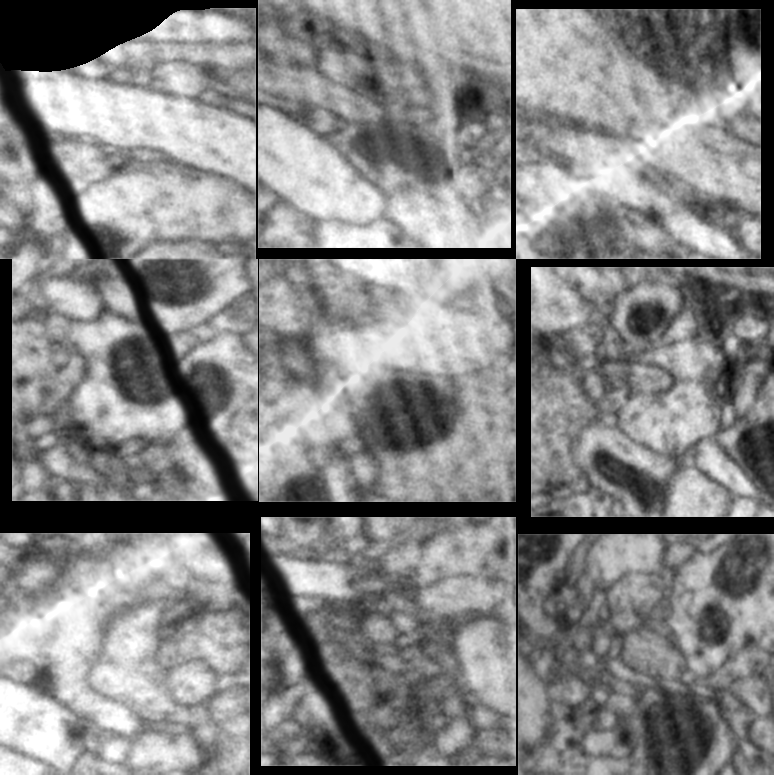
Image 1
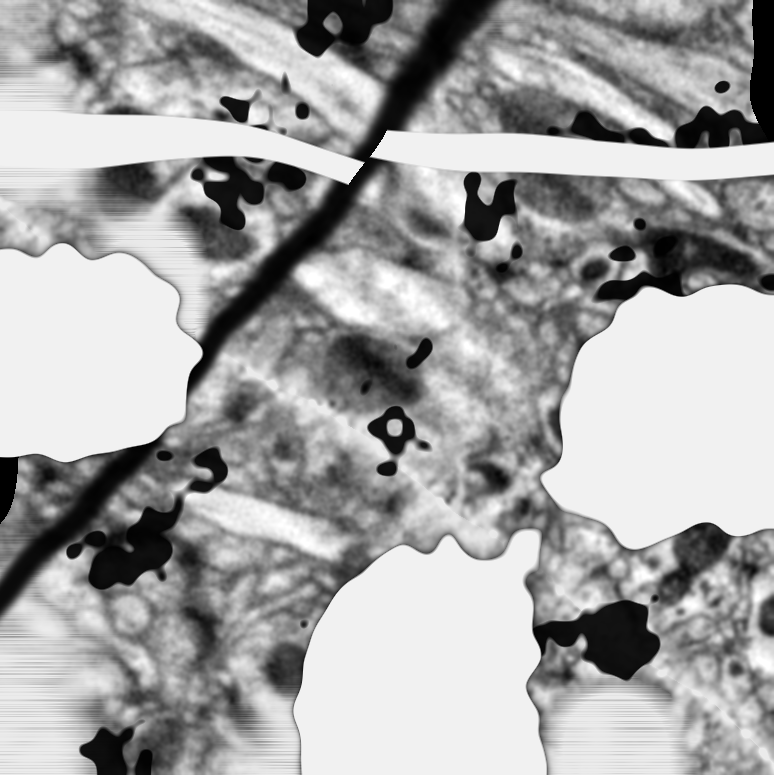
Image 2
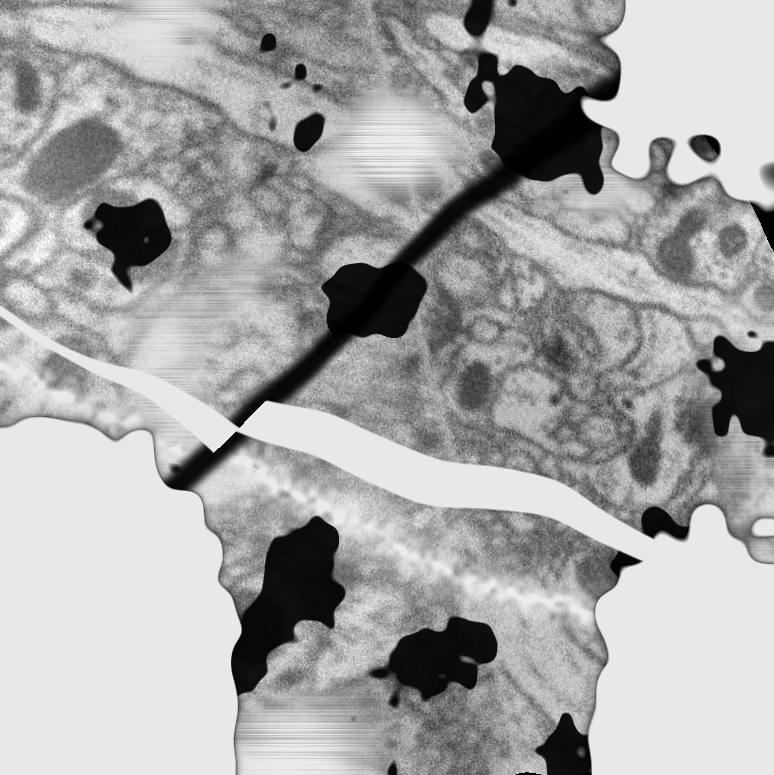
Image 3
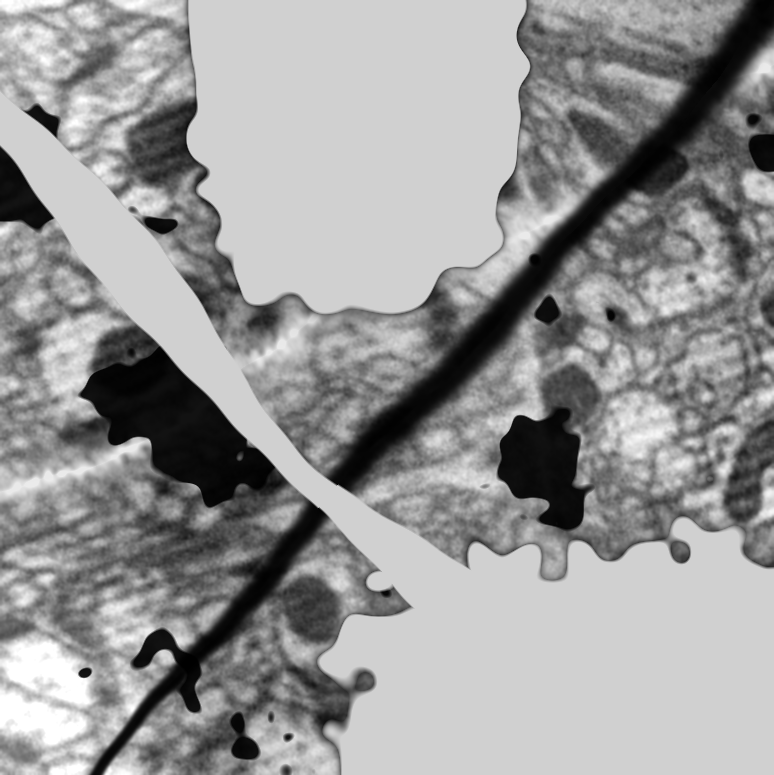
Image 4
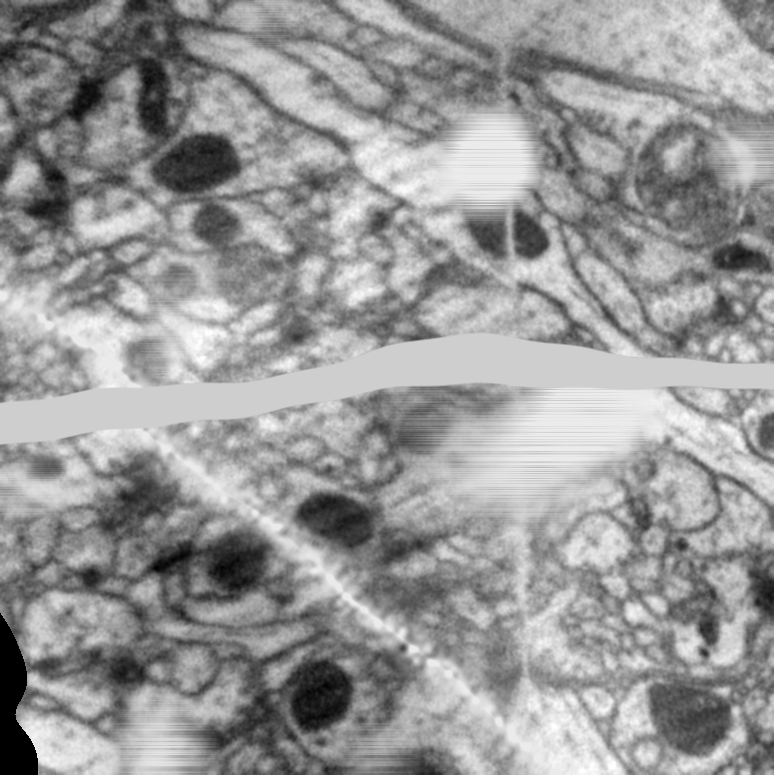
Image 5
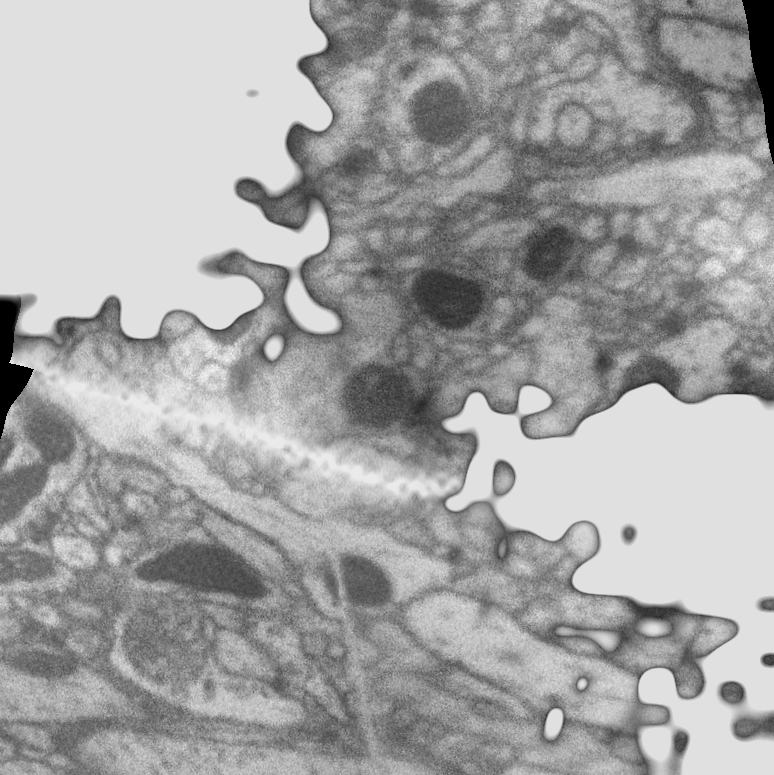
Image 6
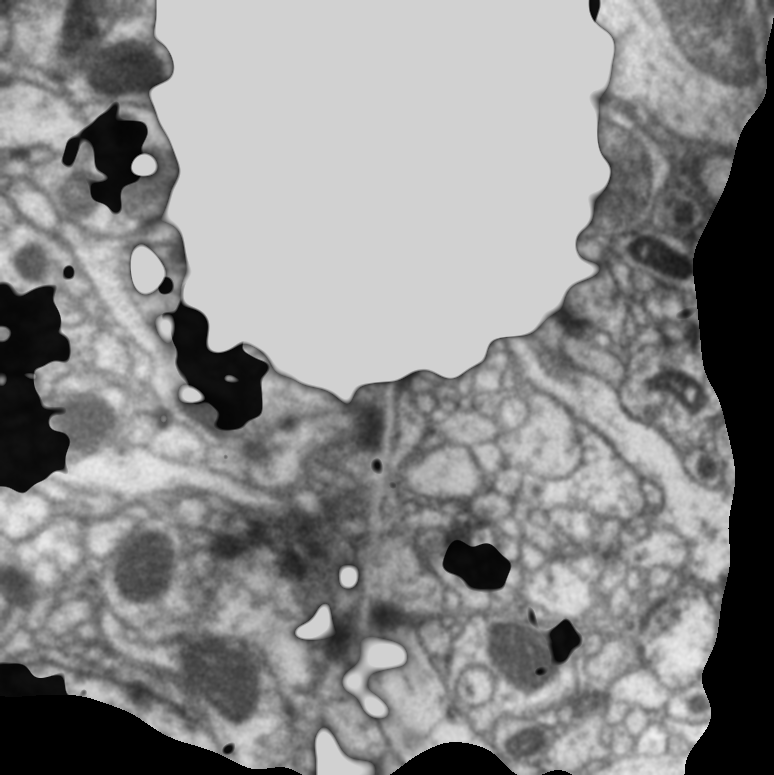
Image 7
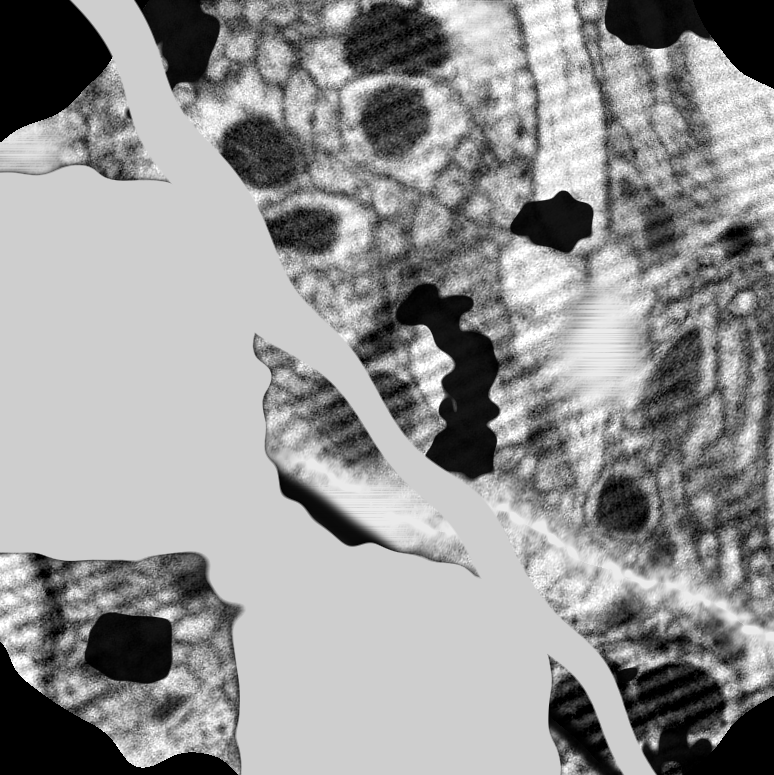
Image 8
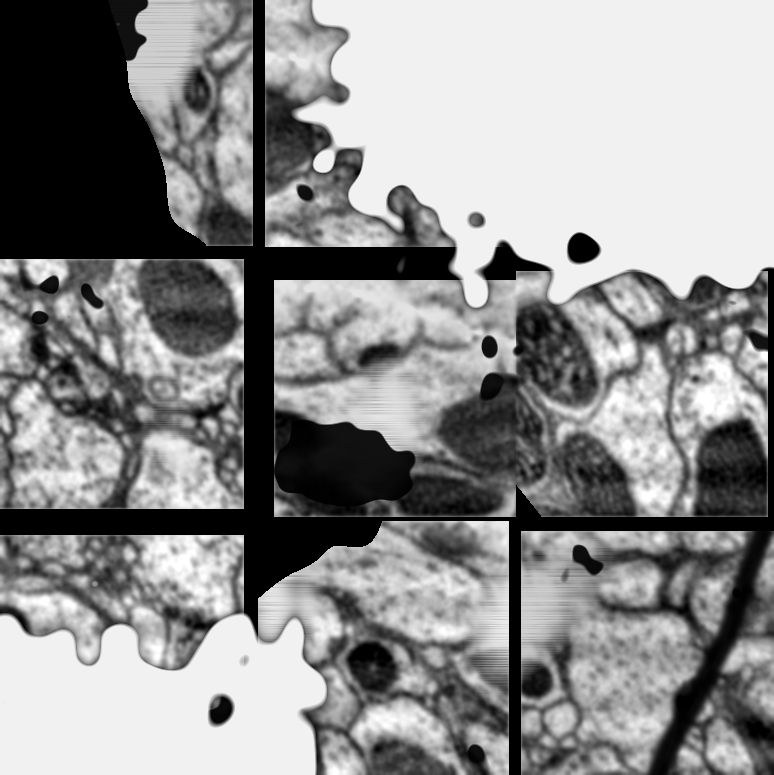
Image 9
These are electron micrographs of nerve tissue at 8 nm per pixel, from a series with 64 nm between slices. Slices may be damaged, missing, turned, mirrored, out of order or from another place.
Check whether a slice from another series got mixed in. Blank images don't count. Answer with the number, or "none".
9

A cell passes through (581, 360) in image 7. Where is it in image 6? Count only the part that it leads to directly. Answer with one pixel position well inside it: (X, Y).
(112, 476)

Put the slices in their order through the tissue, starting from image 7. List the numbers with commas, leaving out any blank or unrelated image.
7, 5, 3, 6, 4, 8, 1, 2

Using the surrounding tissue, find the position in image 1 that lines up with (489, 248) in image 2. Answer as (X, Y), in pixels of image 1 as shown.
(535, 307)

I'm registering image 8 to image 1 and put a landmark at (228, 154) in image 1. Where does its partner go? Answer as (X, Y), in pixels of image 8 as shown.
(555, 77)

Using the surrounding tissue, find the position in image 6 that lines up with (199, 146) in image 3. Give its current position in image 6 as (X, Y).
(539, 594)

